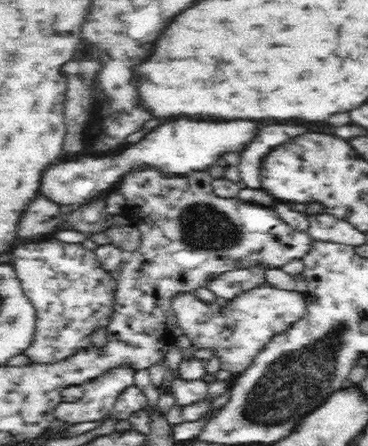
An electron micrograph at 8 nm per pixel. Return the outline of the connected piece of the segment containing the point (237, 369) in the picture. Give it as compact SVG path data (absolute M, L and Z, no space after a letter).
M263 284L242 292L224 306L216 302L204 304L193 292L177 294L171 300L176 324L190 338L195 348L210 348L220 358L219 368L239 377L251 364L258 353L272 340L273 336L287 331L307 311L307 299L297 291L280 290Z

